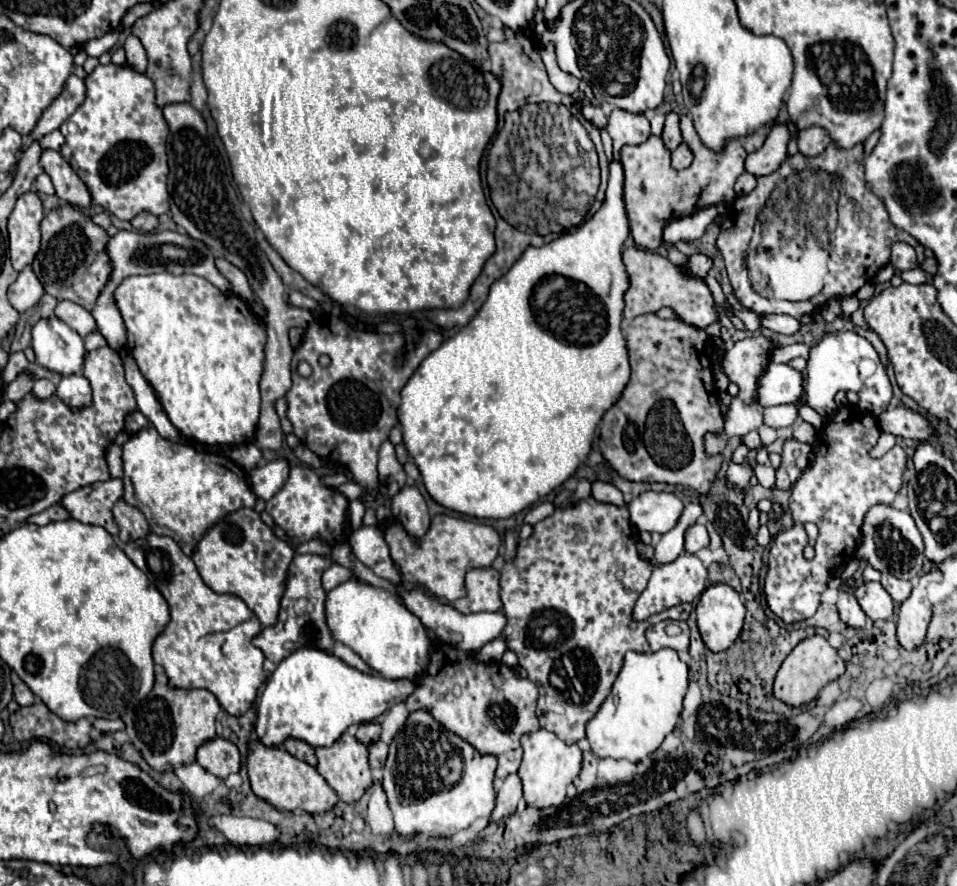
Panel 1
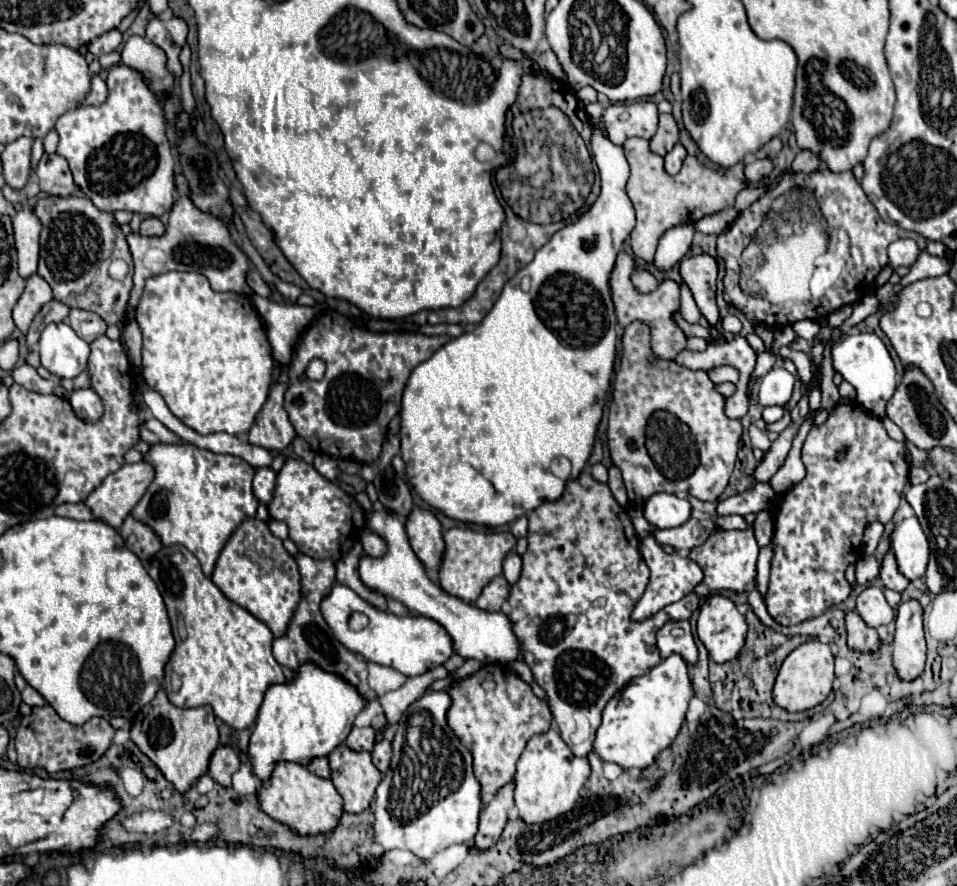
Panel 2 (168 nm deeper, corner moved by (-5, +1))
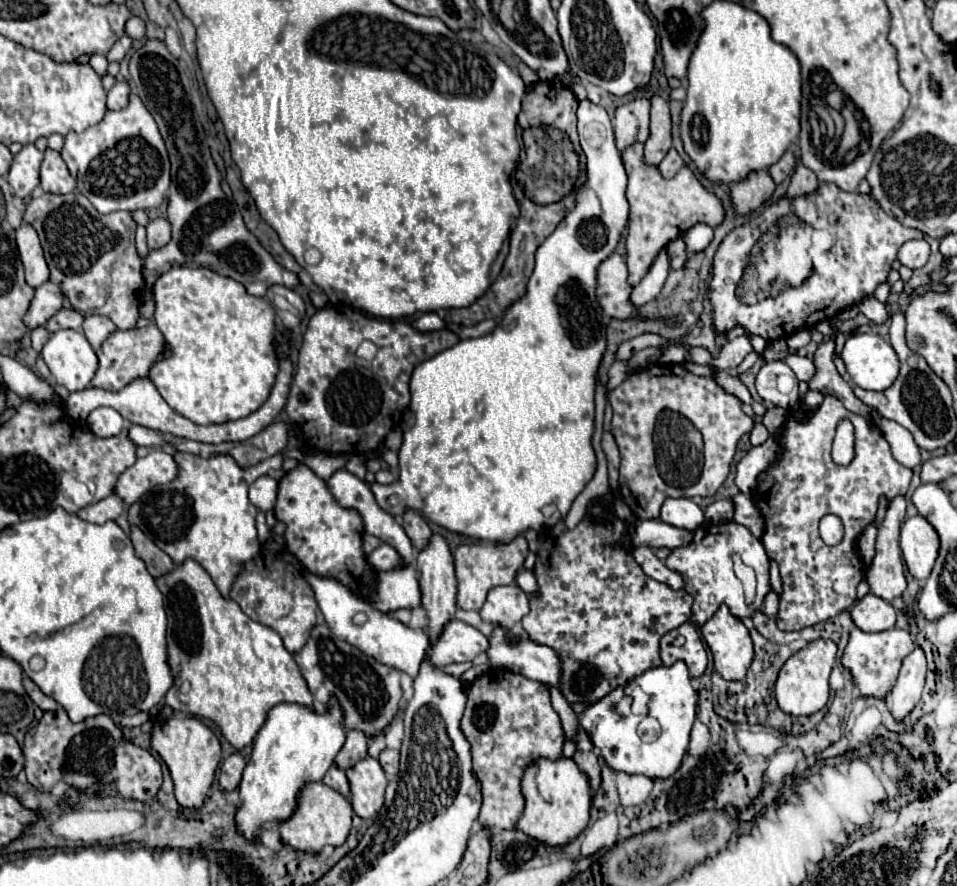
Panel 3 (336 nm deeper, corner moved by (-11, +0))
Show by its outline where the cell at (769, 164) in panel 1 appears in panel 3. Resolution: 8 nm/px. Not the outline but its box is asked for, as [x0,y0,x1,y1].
[729,171,775,215]

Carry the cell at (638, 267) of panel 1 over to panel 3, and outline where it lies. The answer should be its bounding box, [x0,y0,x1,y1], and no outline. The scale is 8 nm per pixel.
[595,253,635,319]

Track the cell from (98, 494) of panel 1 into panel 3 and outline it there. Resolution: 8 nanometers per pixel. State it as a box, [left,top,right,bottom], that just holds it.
[115,449,179,505]

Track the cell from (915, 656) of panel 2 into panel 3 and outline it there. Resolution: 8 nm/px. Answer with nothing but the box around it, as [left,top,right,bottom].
[887,647,927,721]

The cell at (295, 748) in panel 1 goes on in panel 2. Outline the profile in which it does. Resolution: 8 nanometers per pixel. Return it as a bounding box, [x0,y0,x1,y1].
[307,758,329,778]

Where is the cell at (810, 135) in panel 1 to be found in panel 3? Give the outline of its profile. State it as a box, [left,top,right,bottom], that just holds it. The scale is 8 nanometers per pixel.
[787,165,819,199]

